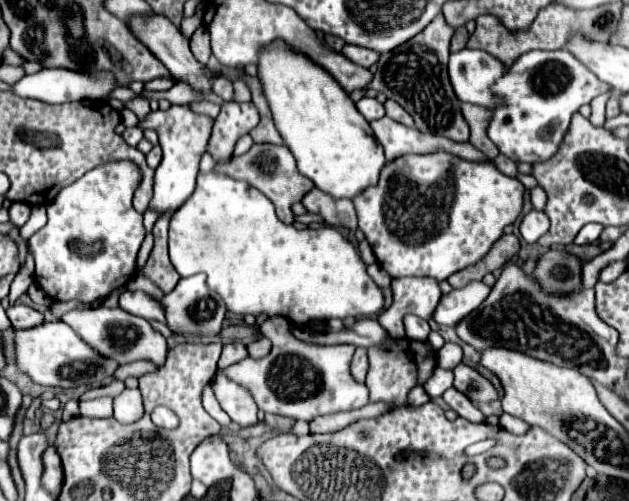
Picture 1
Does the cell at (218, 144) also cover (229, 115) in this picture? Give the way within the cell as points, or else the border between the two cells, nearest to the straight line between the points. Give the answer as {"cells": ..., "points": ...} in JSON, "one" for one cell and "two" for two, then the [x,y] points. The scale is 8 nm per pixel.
{"cells":"one","points":[[229,133]]}

